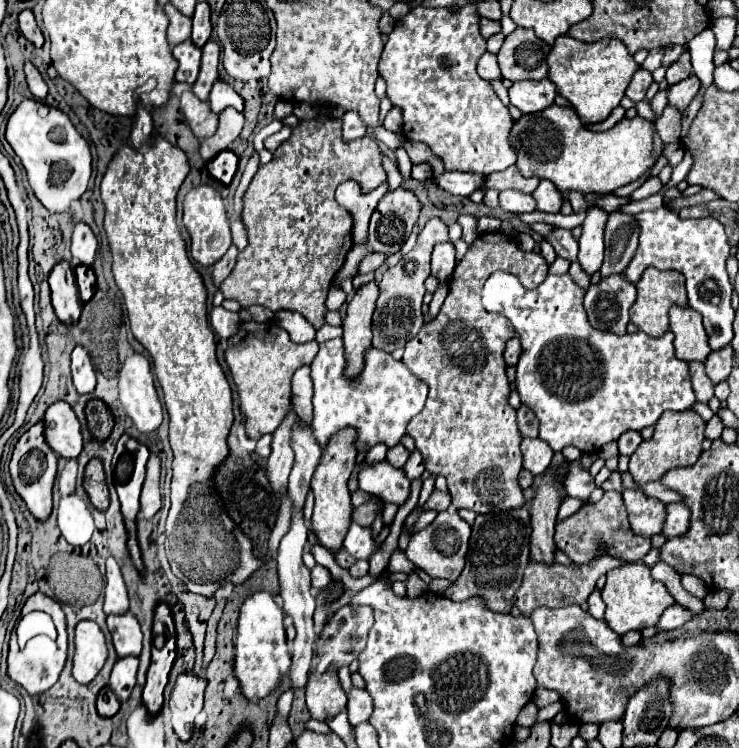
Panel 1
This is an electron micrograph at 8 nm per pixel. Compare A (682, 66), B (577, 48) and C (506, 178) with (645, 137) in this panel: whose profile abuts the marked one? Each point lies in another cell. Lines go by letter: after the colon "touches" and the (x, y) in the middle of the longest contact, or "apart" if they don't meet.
A: apart
B: touches (577, 116)
C: touches (524, 175)

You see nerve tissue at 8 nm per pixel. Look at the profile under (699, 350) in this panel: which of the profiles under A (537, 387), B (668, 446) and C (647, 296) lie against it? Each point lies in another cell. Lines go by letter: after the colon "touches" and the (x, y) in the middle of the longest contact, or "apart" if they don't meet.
A: touches (674, 347)
B: apart
C: touches (668, 311)

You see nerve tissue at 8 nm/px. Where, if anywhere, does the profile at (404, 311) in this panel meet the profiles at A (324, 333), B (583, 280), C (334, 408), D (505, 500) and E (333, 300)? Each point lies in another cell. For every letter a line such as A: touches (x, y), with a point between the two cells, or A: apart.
A: apart
B: apart
C: touches (382, 349)
D: touches (415, 335)
E: apart

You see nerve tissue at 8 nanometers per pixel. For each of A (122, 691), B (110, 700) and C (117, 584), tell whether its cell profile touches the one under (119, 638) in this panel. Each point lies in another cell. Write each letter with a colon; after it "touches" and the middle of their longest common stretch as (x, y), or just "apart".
A: touches (127, 656)
B: apart
C: touches (117, 613)

